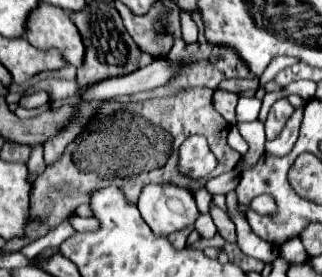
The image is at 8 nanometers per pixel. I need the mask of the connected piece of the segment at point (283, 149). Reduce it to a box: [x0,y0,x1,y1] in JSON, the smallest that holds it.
[264,108,304,156]

